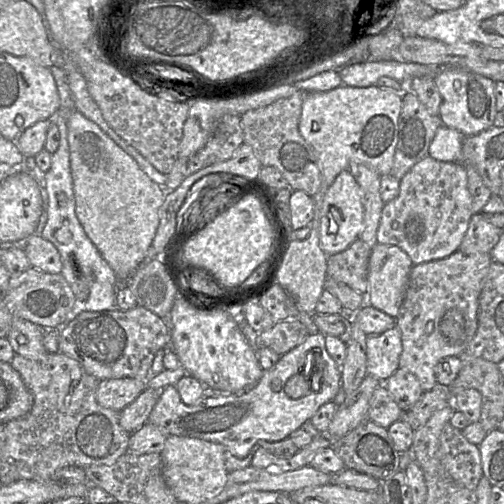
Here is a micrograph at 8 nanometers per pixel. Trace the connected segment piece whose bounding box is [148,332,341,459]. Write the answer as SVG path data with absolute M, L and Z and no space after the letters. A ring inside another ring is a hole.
M321 332L309 334L306 339L287 353L280 356L277 363L264 371L261 379L242 393L225 396L206 396L196 404L186 405L175 385L161 389L158 401L153 407L148 422L168 435L194 437L219 443L237 458L246 457L251 448L260 440L277 442L287 438L299 429L325 403L337 401L341 396L341 367L338 367L326 349L325 335ZM316 352L323 360L323 374L319 391L292 399L286 395L284 387L288 379L302 373L306 355Z

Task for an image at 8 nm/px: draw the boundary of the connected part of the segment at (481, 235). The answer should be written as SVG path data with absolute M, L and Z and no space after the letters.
M480 213L470 218L468 229L459 246L466 255L489 253L497 243L503 229L486 221Z

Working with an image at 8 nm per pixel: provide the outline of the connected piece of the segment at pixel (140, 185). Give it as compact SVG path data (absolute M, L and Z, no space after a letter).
M79 111L73 112L68 120L68 145L76 216L101 256L114 272L118 271L118 279L124 282L122 281L120 258L131 253L140 239L142 239L143 250L146 250L153 241L153 235L159 225L158 211L165 201L167 191L152 181L131 156Z

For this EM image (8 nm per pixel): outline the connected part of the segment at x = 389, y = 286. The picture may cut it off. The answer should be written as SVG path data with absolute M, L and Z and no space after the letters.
M375 244L368 259L367 303L395 318L413 265L410 257L399 247Z

